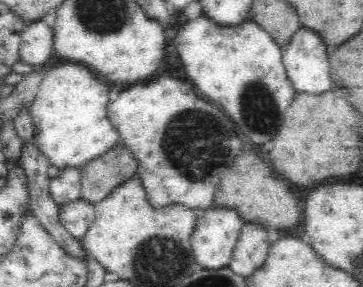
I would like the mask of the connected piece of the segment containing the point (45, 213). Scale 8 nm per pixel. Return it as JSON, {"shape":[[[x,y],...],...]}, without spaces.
{"shape":[[[34,144],[27,146],[27,148],[22,146],[22,150],[21,164],[26,176],[27,199],[32,213],[37,217],[39,224],[51,235],[51,238],[57,243],[57,246],[60,246],[73,260],[87,265],[87,262],[89,262],[89,256],[87,256],[88,252],[83,248],[82,241],[69,234],[59,220],[60,206],[50,195],[50,178],[47,175],[49,165],[47,164],[47,161],[42,154],[39,154],[39,151],[34,147]]]}

